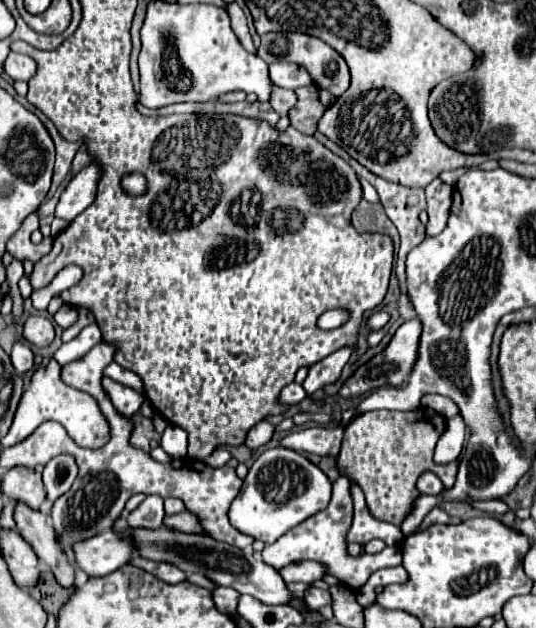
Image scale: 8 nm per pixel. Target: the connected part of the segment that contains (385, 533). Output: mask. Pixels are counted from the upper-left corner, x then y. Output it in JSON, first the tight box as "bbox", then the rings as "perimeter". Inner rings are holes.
{"bbox":[348,486,400,546],"perimeter":[[[354,486],[352,496],[354,496],[354,522],[348,532],[348,542],[366,544],[374,538],[380,538],[388,546],[398,546],[398,542],[400,542],[398,526],[392,526],[388,522],[374,518],[366,506],[366,500],[364,500],[364,494],[360,488]]]}

